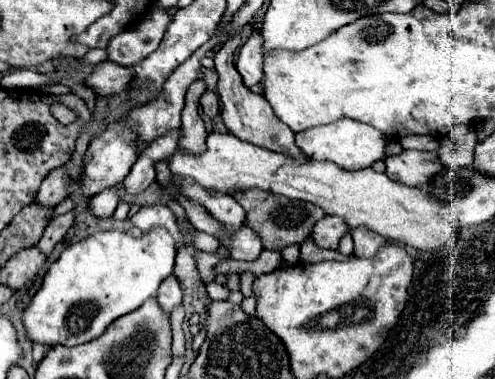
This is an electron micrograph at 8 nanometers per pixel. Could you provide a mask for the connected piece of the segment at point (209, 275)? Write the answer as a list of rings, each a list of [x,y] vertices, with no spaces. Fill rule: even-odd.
[[[196,252],[196,266],[200,270],[200,276],[204,282],[212,282],[214,280],[214,266],[220,262],[220,258],[216,254],[208,254],[208,252]]]

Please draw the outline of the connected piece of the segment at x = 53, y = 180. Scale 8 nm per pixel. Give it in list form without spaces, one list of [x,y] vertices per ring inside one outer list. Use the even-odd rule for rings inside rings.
[[[58,168],[50,176],[46,176],[44,184],[36,192],[34,202],[44,208],[54,208],[64,198],[66,198],[66,172],[64,172],[64,168]]]

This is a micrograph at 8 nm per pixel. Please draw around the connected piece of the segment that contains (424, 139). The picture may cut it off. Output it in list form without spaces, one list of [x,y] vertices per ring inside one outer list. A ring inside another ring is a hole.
[[[406,136],[400,140],[402,148],[412,148],[412,150],[430,150],[436,152],[440,142],[432,136]]]

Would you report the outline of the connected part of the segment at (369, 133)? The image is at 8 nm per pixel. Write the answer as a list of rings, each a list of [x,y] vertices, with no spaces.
[[[340,118],[332,124],[316,126],[316,128],[296,134],[296,146],[302,150],[306,158],[328,160],[328,162],[334,162],[342,170],[360,170],[360,168],[372,166],[376,160],[384,156],[386,144],[388,140],[380,130],[352,118]]]

